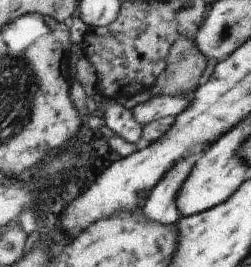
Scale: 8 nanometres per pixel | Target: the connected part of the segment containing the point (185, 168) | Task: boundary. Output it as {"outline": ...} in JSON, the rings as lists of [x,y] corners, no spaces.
{"outline":[[[200,156],[184,159],[158,183],[158,186],[146,198],[142,209],[150,221],[161,223],[165,227],[176,225],[181,218],[177,207],[177,196],[185,180],[194,171]]]}

